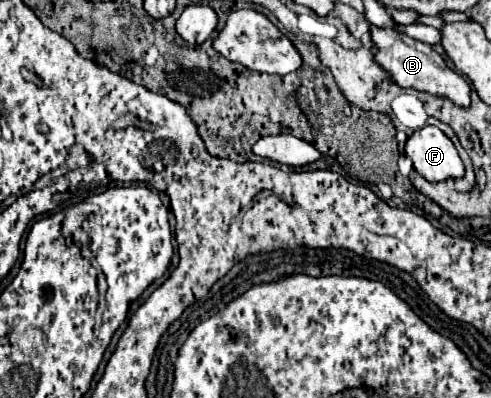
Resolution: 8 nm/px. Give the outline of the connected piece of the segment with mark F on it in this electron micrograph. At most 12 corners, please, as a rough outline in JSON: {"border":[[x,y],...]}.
{"border":[[436,126],[416,130],[406,156],[428,182],[464,176],[452,140]]}

